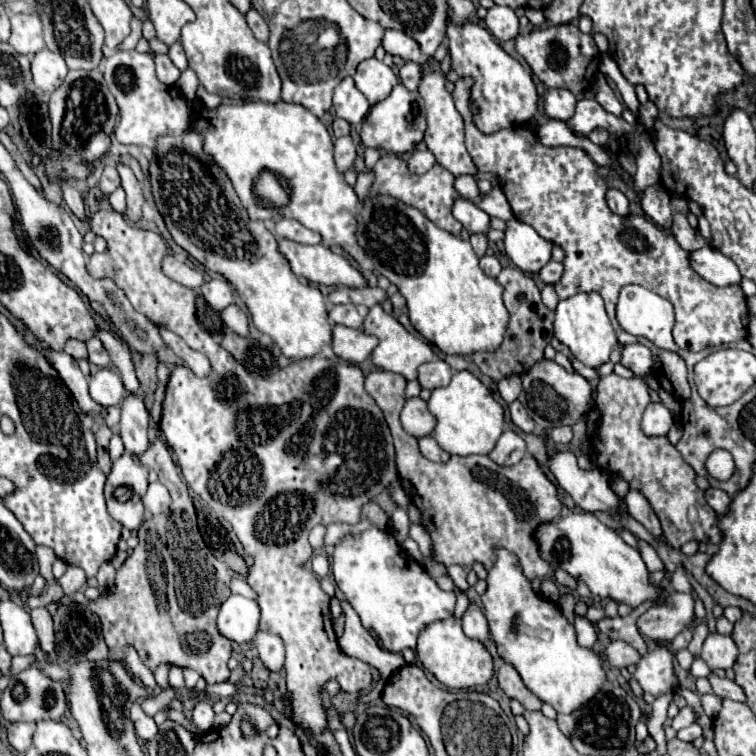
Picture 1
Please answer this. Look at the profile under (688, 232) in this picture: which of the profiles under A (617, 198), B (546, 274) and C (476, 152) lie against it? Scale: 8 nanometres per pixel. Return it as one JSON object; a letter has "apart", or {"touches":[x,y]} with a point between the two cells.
{"A":"apart","B":"apart","C":{"touches":[679,242]}}

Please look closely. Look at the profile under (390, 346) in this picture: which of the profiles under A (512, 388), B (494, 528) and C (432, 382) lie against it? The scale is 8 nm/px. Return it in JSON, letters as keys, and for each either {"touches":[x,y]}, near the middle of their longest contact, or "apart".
{"A":"apart","B":{"touches":[394,372]},"C":{"touches":[421,364]}}

